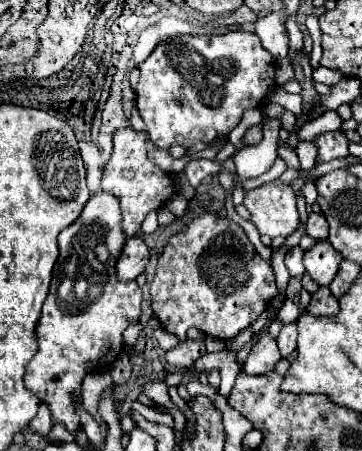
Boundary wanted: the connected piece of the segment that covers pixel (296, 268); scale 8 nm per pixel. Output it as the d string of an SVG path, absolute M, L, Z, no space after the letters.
M292 247L284 257L284 263L286 263L292 277L302 277L306 271L304 263L302 263L302 255L304 255L304 251L300 247Z

